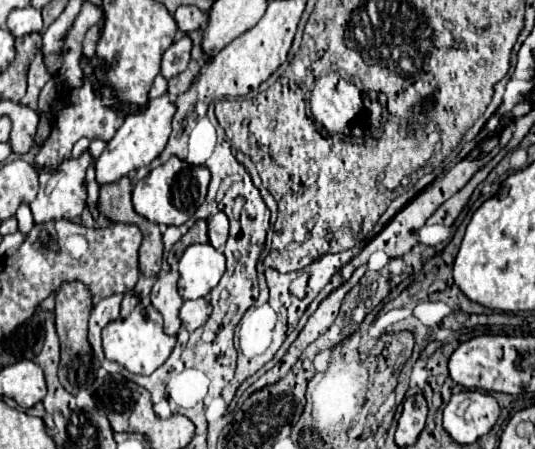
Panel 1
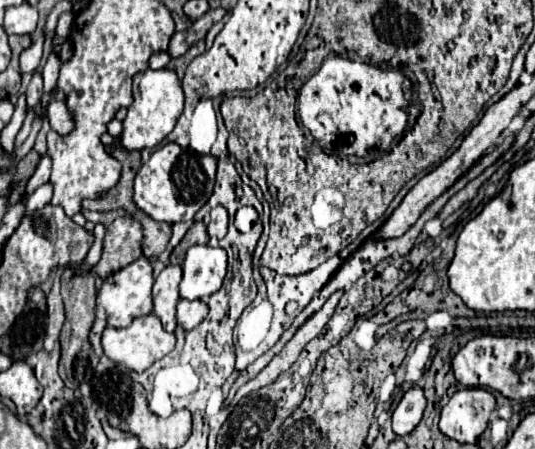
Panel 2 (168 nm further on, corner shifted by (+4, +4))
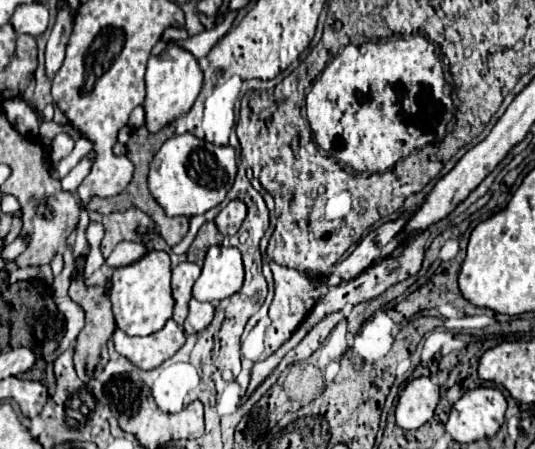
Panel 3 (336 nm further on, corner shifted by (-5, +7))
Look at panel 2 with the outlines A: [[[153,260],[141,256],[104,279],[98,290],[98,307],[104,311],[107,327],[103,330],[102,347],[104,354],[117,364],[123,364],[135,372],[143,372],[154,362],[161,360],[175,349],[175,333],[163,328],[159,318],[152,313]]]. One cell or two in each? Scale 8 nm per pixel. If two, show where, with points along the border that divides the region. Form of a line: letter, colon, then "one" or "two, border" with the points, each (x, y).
A: two, border (152, 313), (136, 317), (125, 327), (108, 326)

